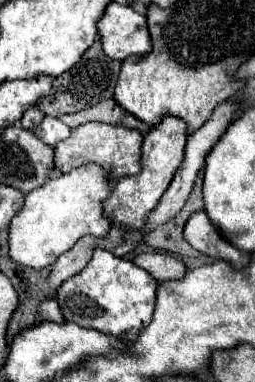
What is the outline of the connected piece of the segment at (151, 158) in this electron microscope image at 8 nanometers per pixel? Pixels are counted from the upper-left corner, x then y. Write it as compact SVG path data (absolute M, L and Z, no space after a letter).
M167 116L159 126L151 128L149 134L143 140L141 148L141 172L135 176L125 176L119 178L113 184L113 190L107 200L103 200L103 212L111 220L111 224L123 228L123 230L143 230L147 216L155 210L159 204L163 192L169 188L179 164L183 162L183 152L185 152L185 142L187 142L187 130L185 122Z

